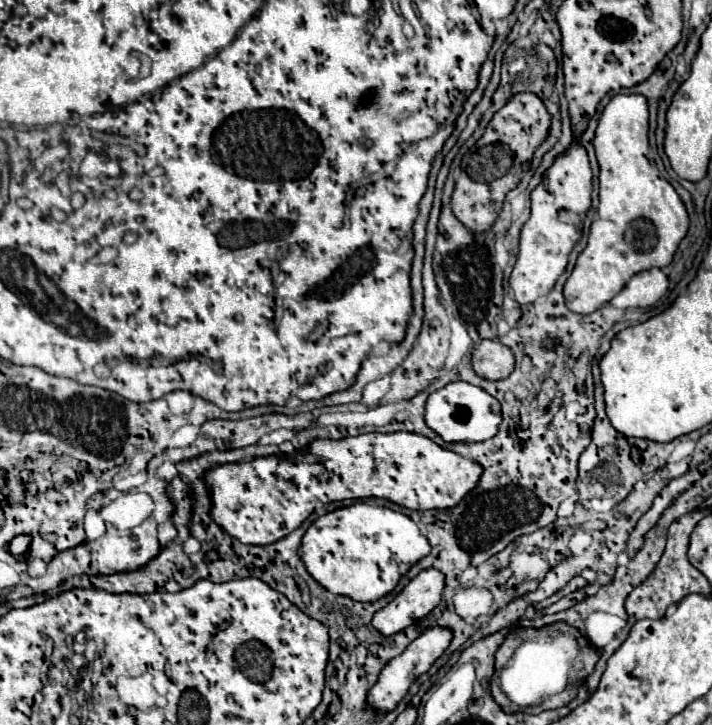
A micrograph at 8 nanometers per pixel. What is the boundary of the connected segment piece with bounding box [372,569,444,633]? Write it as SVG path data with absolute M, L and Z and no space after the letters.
M438 569L420 571L404 591L372 617L372 627L384 633L398 633L426 617L442 599L444 575Z

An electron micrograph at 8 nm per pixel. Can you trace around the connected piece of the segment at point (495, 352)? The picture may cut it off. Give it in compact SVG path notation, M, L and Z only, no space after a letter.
M482 339L472 351L472 367L484 379L506 379L514 371L514 355L500 341Z

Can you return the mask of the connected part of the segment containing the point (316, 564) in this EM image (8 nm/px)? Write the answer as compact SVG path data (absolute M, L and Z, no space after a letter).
M354 503L318 517L302 539L302 553L308 573L328 591L354 601L378 601L398 585L400 565L410 569L430 553L430 543L410 517L388 507Z

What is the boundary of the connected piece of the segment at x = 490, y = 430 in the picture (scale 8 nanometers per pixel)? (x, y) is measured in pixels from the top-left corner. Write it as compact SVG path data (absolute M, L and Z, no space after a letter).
M466 381L448 383L446 387L434 391L426 401L426 425L434 429L448 443L486 441L498 433L500 423L502 423L502 413L500 413L498 399Z

